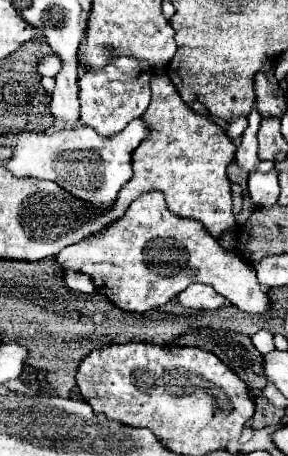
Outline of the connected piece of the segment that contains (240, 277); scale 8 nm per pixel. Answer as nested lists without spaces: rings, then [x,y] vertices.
[[[160,192],[136,198],[130,210],[100,234],[66,246],[60,252],[58,264],[88,274],[96,290],[126,312],[160,308],[194,282],[212,286],[230,304],[250,314],[262,314],[270,306],[270,298],[262,292],[254,268],[236,254],[222,250],[220,242],[200,222],[172,214]]]

